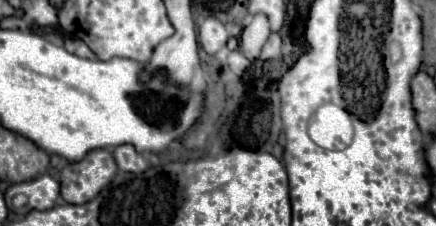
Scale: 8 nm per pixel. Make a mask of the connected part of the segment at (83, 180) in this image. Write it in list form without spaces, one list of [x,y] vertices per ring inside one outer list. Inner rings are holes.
[[[92,150],[86,154],[84,160],[72,162],[64,166],[60,172],[60,186],[62,186],[62,200],[68,204],[84,204],[92,200],[102,188],[106,188],[118,166],[110,150]]]

